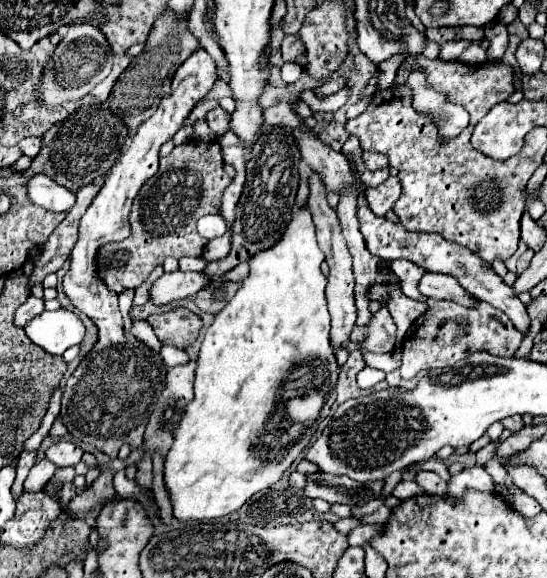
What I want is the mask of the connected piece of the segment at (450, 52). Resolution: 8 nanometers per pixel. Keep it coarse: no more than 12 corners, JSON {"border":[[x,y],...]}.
{"border":[[447,43],[441,49],[443,59],[457,59],[469,43]]}

